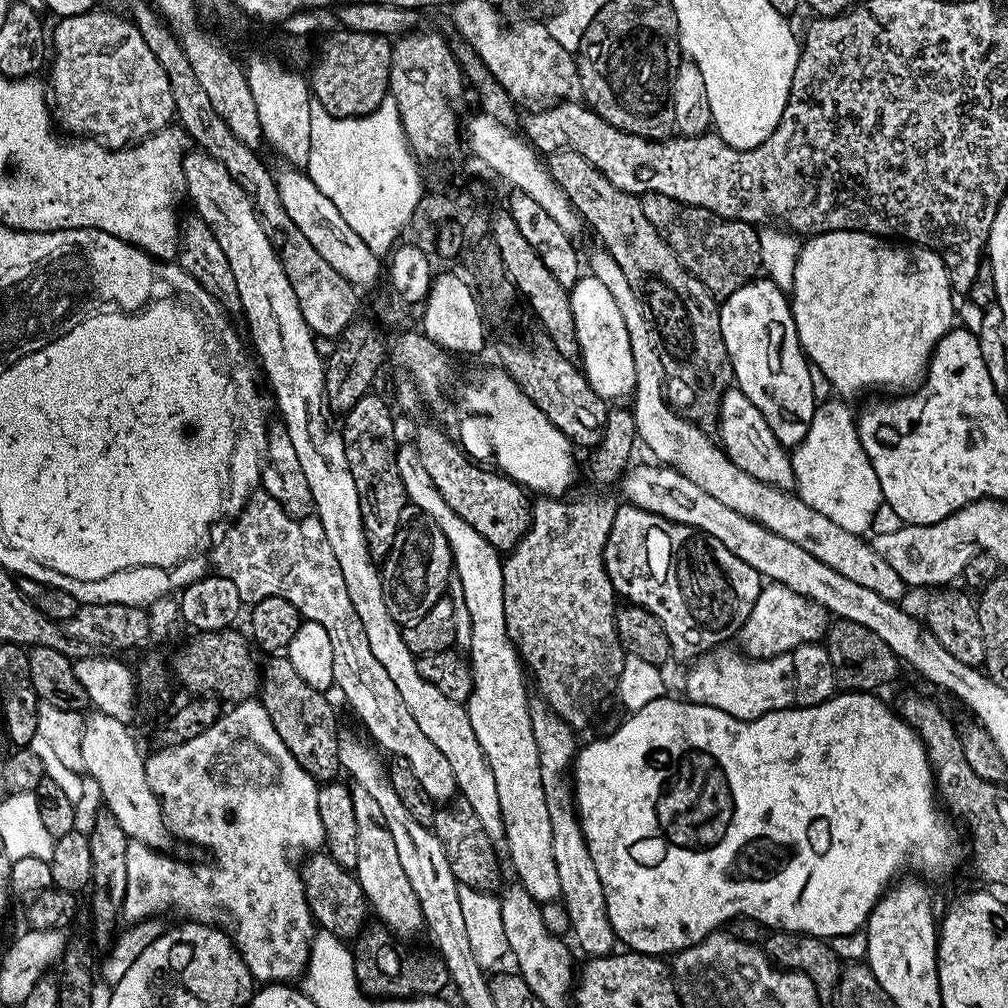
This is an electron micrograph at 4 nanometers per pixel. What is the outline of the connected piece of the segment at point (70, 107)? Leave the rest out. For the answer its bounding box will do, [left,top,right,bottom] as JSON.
[50,10,176,149]

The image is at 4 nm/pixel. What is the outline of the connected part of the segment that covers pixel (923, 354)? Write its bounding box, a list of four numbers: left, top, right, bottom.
[790,230,956,398]

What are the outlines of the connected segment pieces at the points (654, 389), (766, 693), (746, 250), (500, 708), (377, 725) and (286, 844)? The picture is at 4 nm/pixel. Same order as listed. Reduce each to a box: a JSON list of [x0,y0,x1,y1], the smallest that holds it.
[[586,248,906,601],[683,654,796,720],[638,192,762,304],[396,443,559,902],[210,503,457,802],[122,699,325,982]]

